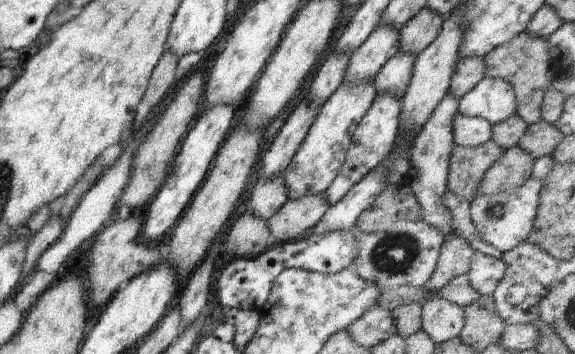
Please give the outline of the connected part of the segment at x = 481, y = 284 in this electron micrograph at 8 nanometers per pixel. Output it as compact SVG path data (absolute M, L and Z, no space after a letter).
M475 251L466 275L480 295L492 297L494 290L506 276L506 264L493 256Z

